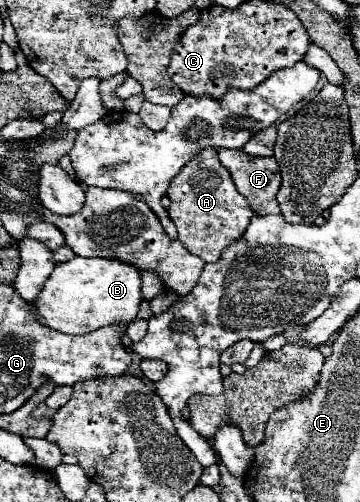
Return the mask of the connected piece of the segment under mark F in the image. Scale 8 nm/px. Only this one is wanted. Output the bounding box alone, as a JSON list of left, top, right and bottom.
[219,148,281,214]

